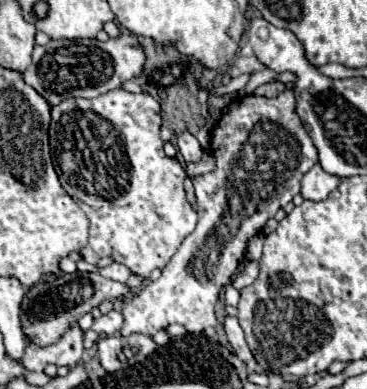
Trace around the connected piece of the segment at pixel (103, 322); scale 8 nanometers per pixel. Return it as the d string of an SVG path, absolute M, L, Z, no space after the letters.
M111 310L109 314L101 314L99 318L95 318L91 330L95 330L99 336L111 336L111 334L117 334L119 332L121 324L123 324L121 312Z

